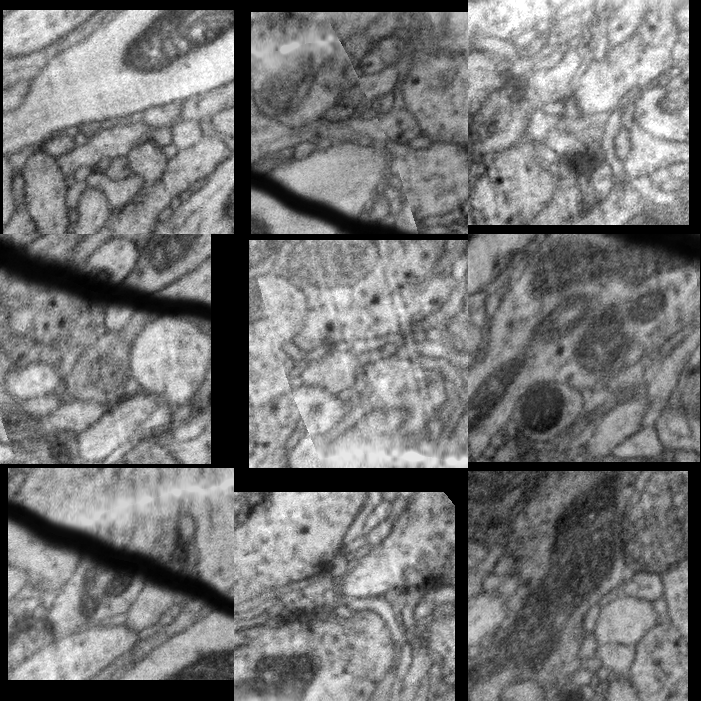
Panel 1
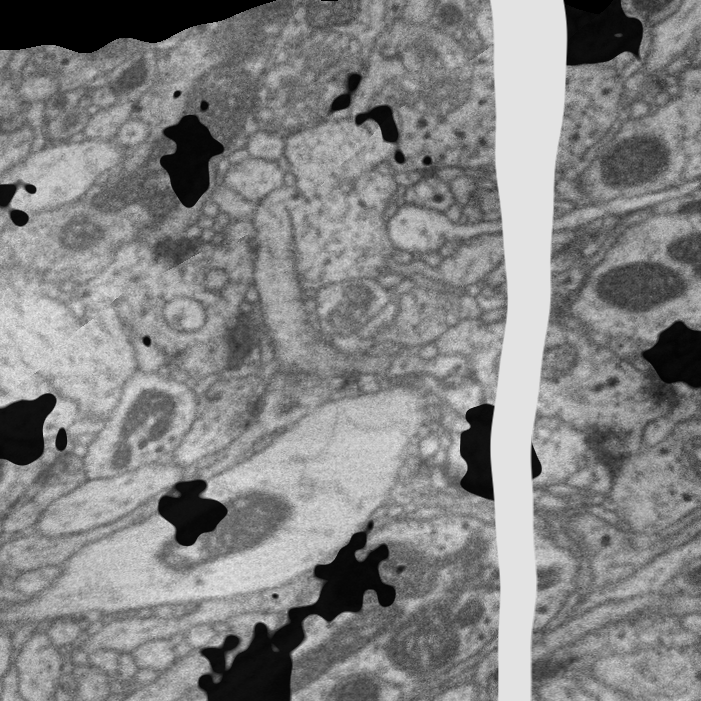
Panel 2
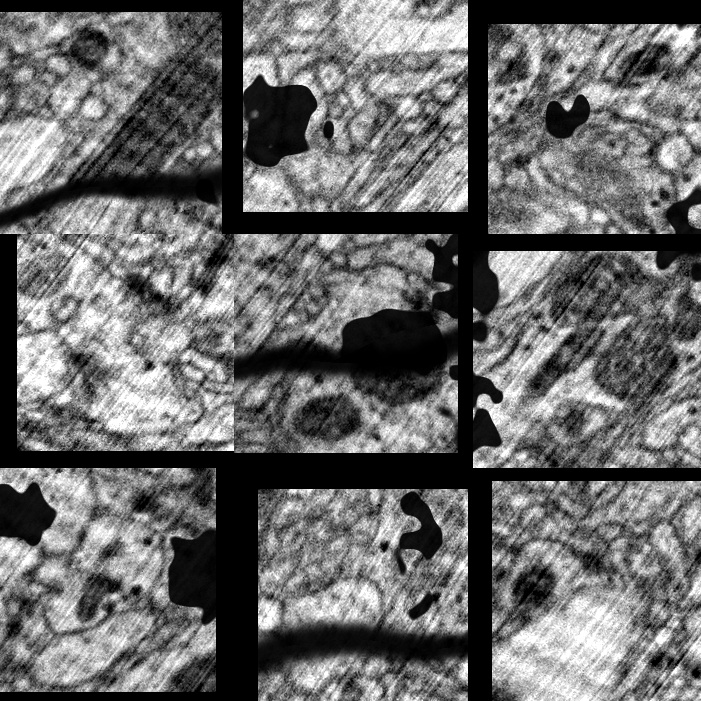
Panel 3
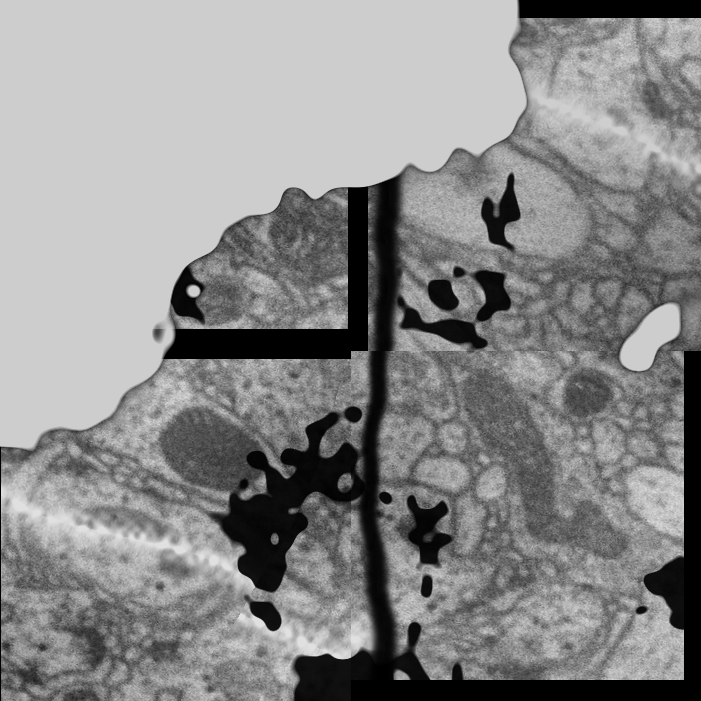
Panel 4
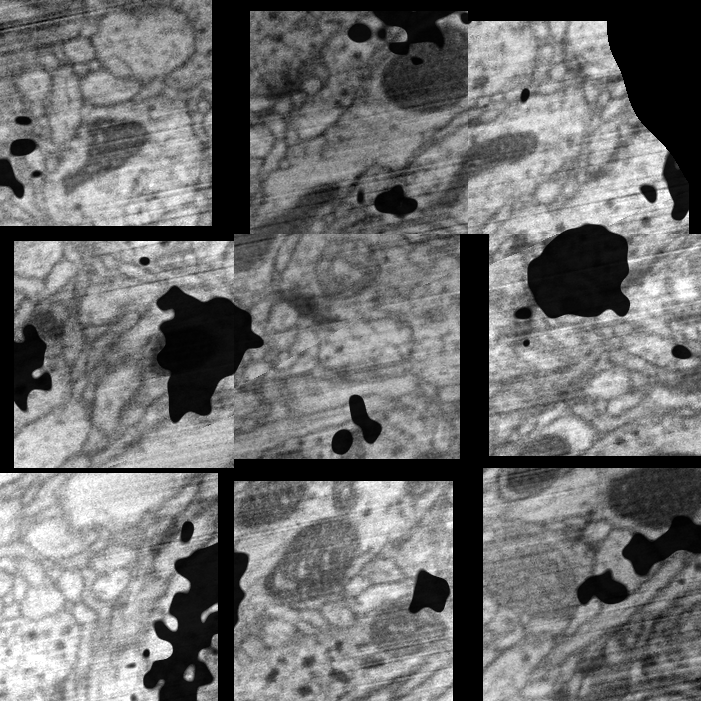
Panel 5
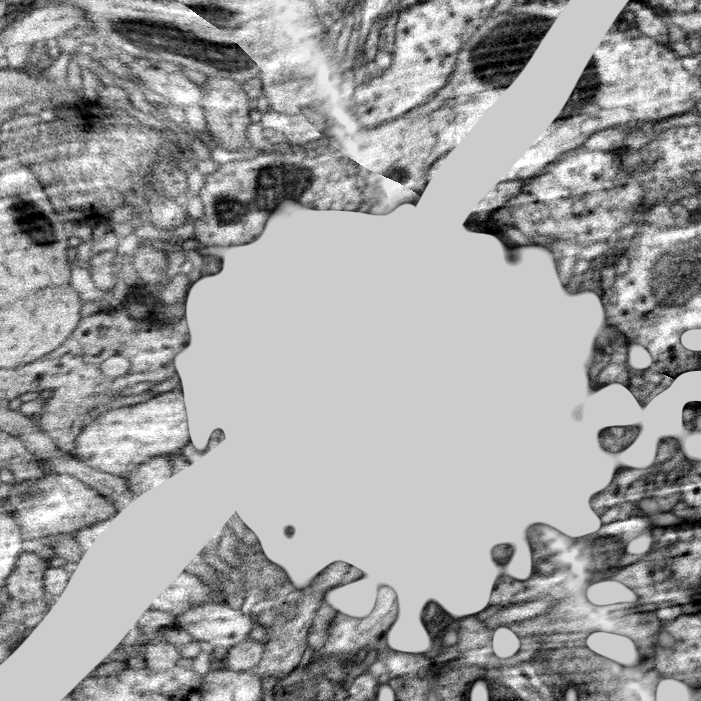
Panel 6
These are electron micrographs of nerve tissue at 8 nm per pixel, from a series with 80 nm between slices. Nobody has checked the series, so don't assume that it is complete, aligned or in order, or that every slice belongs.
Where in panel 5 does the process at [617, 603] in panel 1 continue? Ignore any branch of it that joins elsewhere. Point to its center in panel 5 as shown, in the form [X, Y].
[102, 88]

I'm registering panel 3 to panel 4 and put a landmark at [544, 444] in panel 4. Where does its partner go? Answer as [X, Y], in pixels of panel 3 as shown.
[130, 118]

